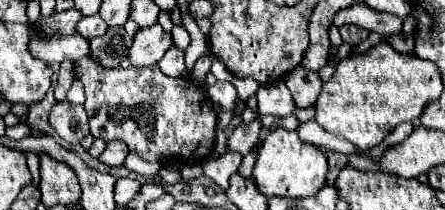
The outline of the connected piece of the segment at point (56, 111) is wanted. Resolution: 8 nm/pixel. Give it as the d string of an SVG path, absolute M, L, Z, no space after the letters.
M58 102L52 108L50 126L62 140L66 140L70 144L78 144L80 140L84 140L90 134L86 110L82 106L74 106L70 102Z

